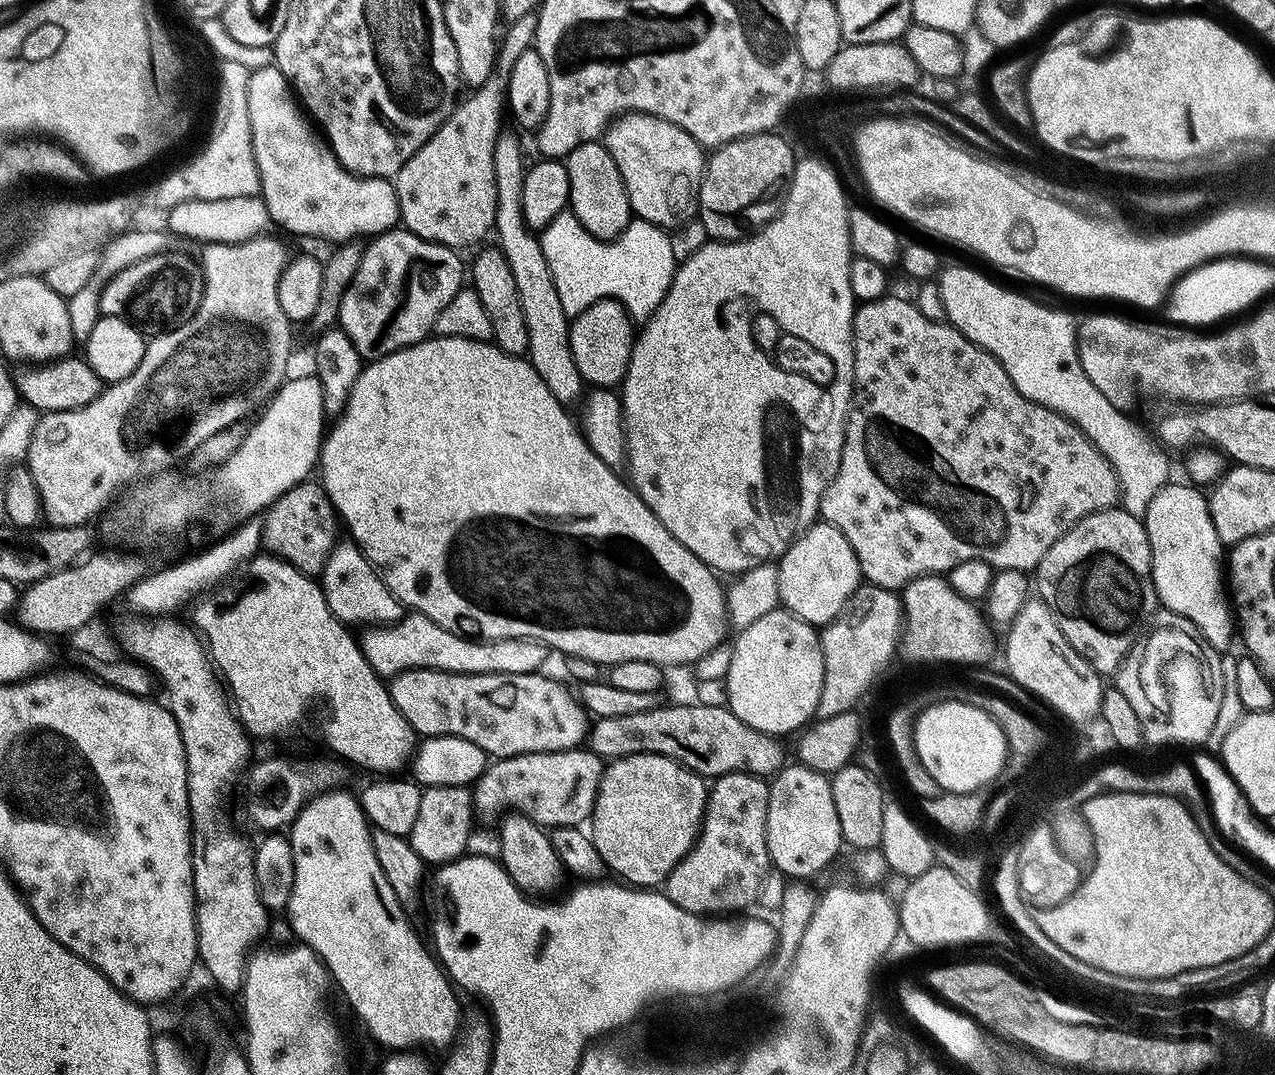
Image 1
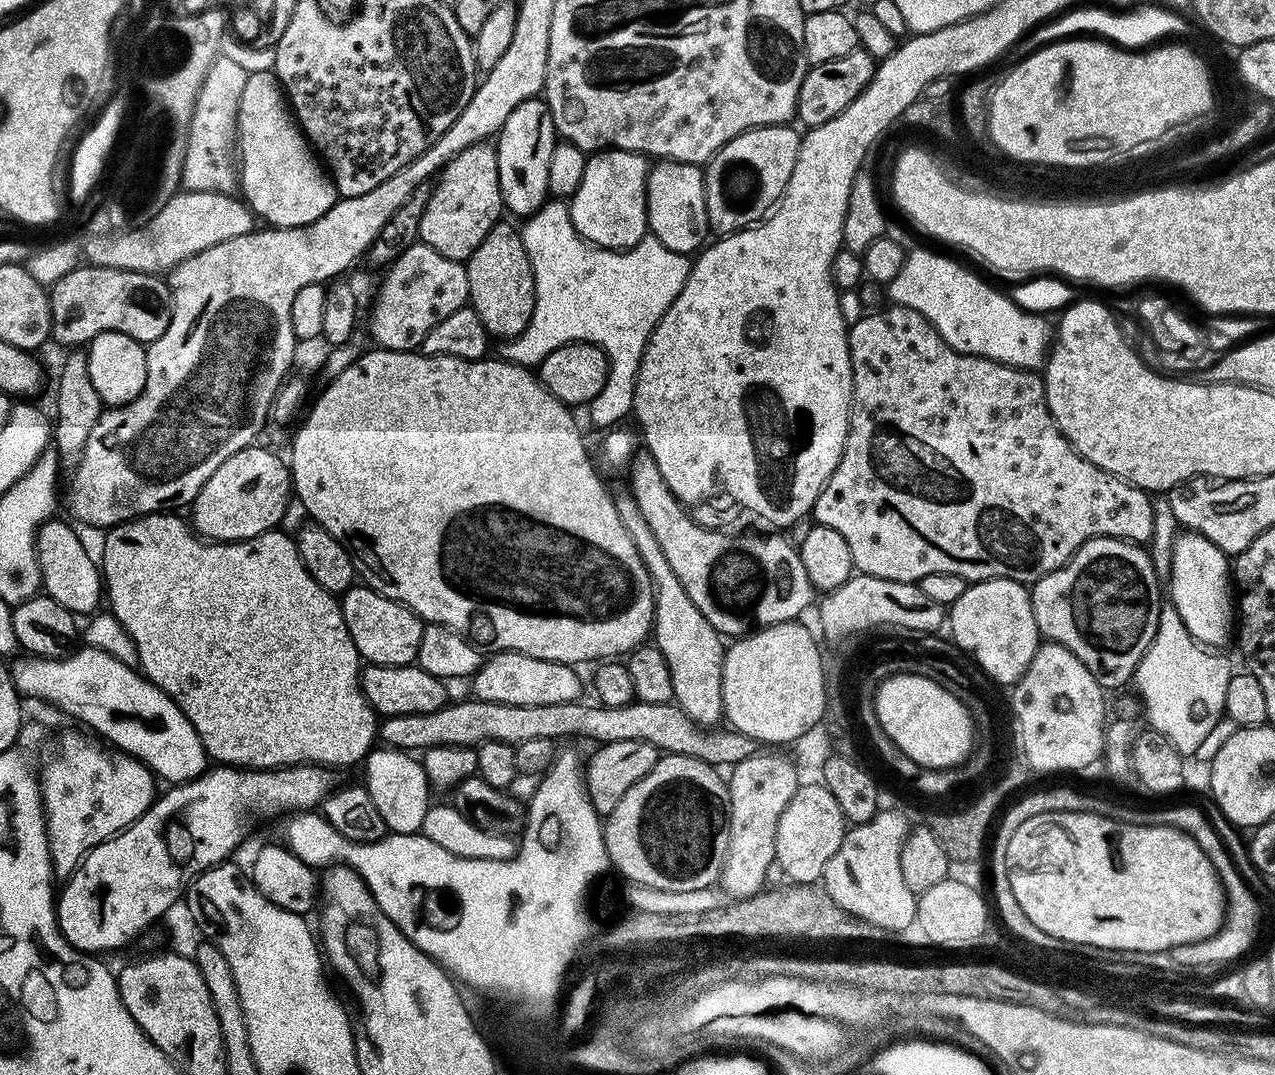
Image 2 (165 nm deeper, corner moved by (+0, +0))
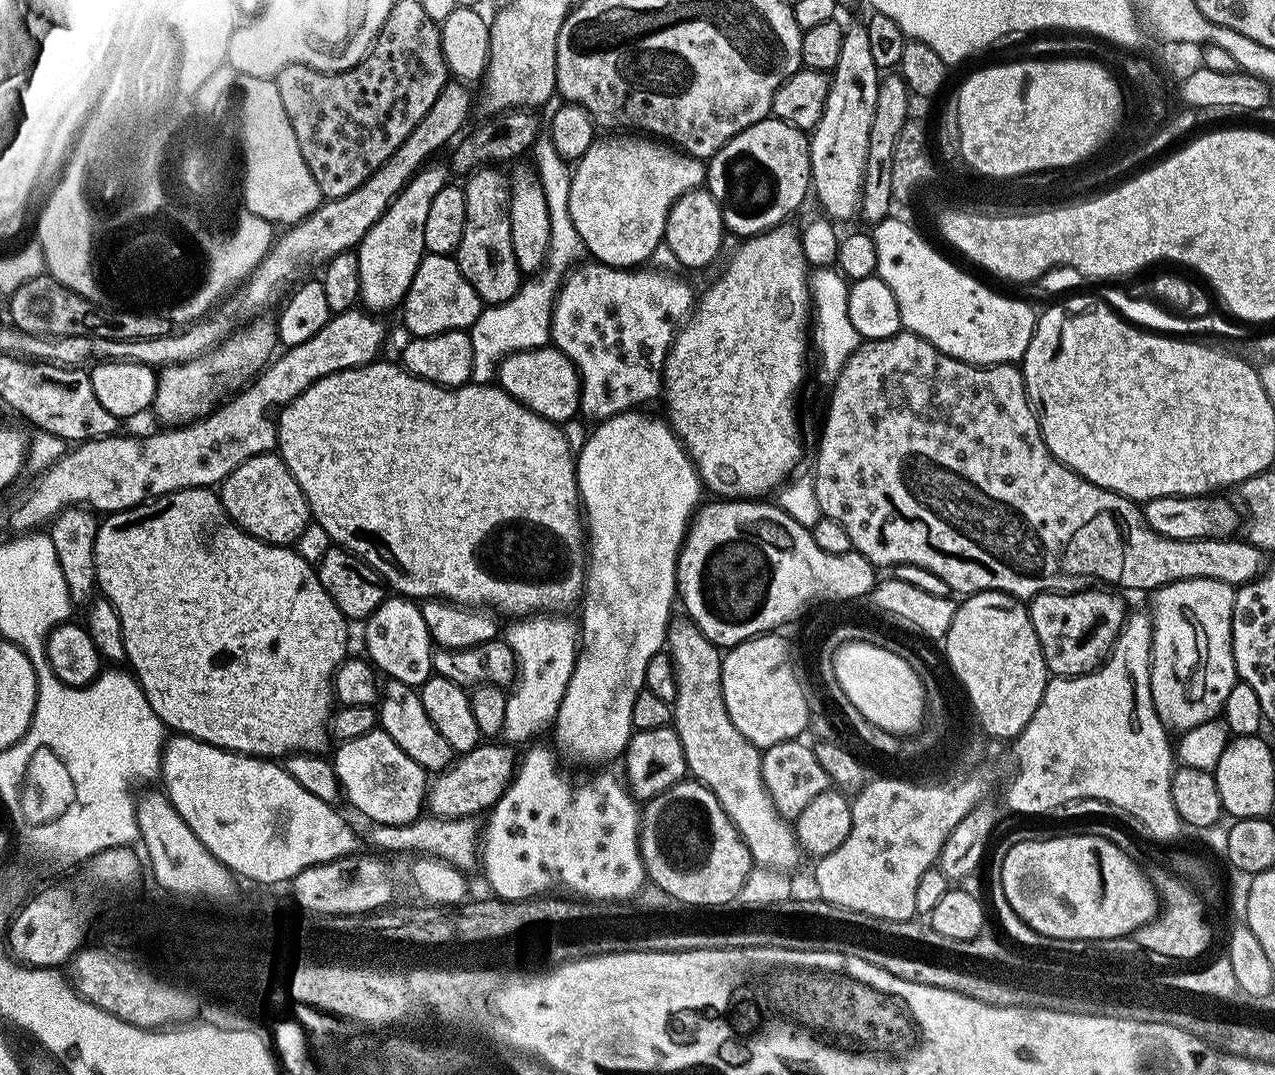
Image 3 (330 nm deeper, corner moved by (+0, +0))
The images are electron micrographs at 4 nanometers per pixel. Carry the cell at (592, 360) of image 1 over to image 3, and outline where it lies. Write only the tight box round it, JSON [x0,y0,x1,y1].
[498,346,580,426]

